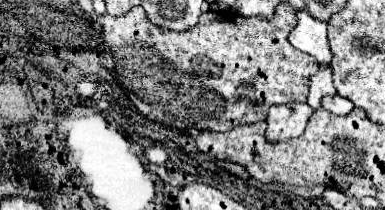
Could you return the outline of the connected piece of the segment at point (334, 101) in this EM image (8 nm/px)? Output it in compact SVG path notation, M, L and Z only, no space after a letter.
M326 96L326 98L322 98L322 108L324 110L328 110L328 112L332 112L332 114L348 114L348 112L352 112L352 108L354 108L354 104L348 100L348 98L340 98L340 96Z

